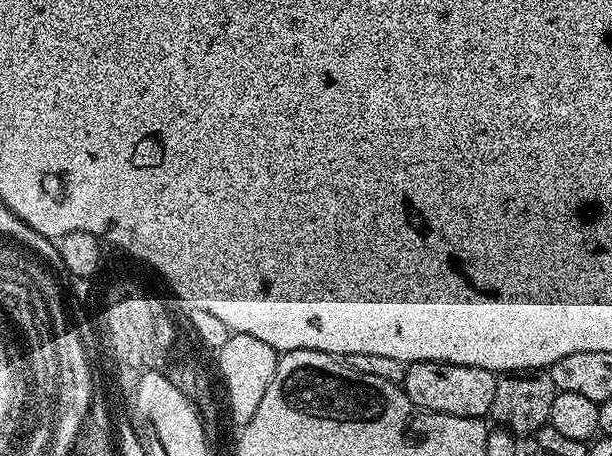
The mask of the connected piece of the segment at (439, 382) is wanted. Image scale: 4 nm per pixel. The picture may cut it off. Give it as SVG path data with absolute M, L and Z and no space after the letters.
M413 362L407 366L401 385L411 403L423 410L462 418L486 419L493 408L493 395L497 393L497 374L485 368L448 362Z

